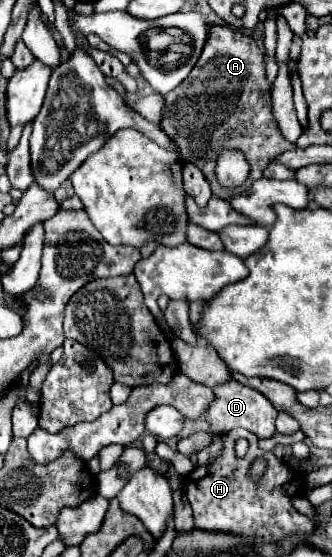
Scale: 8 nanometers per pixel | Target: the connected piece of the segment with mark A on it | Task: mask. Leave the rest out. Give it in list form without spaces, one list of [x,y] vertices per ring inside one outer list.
[[[211,26],[199,62],[175,90],[163,96],[163,100],[165,108],[159,126],[175,144],[181,160],[195,164],[203,172],[217,198],[233,198],[231,192],[217,184],[213,174],[215,160],[223,148],[241,148],[251,164],[245,188],[259,178],[271,158],[295,150],[295,144],[281,136],[271,110],[271,82],[265,74],[265,56],[261,48],[257,48],[257,42],[251,36],[229,26]]]

